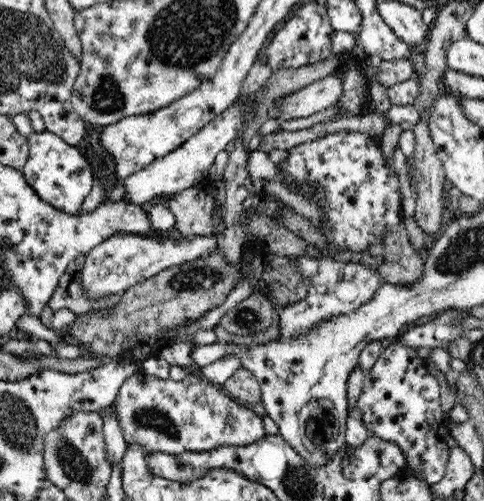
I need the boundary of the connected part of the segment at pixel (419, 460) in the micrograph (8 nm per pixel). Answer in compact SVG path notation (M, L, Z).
M397 340L387 341L382 355L369 370L365 371L364 387L357 399L357 408L360 410L364 427L371 435L389 441L400 448L406 466L403 473L407 479L410 476L415 477L430 485L444 478L449 463L450 448L446 439L451 437L448 429L450 419L442 410L440 383L436 377L428 373L426 359L420 357L416 350L404 347Z

